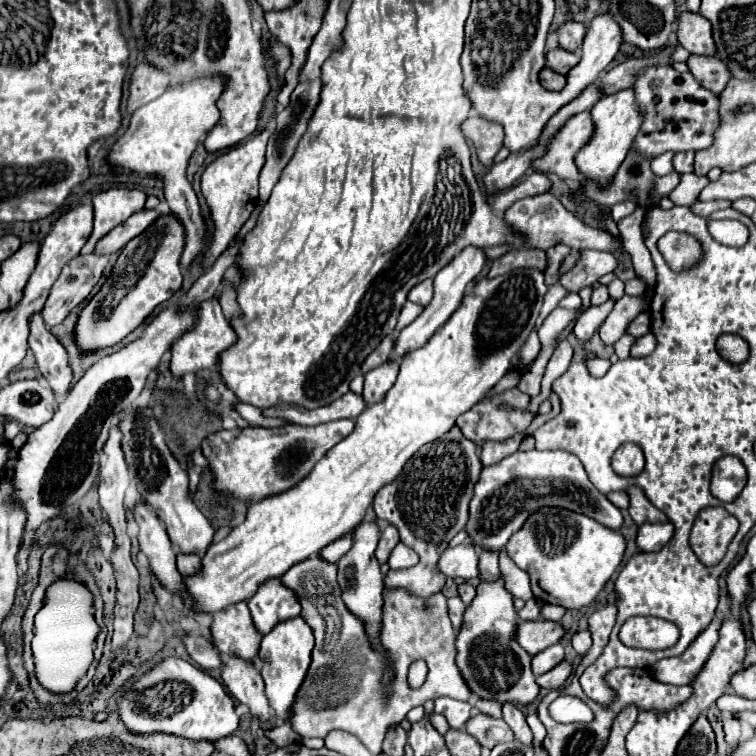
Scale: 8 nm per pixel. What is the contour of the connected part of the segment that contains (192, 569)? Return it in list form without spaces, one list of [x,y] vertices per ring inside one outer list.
[[[178,554],[176,568],[182,576],[196,574],[200,570],[200,556],[198,554]]]

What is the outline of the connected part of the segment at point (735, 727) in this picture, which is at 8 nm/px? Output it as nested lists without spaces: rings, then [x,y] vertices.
[[[732,714],[724,716],[724,734],[726,734],[726,742],[730,746],[730,750],[734,750],[740,740],[742,740],[742,724],[738,720],[732,720]]]

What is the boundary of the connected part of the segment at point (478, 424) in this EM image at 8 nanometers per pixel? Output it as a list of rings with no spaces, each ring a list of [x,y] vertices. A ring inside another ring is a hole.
[[[510,388],[510,390],[504,390],[504,392],[500,392],[500,394],[486,396],[484,400],[480,400],[472,410],[464,412],[464,414],[456,420],[456,426],[458,426],[460,432],[462,432],[468,440],[472,440],[478,448],[482,448],[486,442],[502,442],[502,440],[512,438],[514,434],[524,432],[524,430],[530,426],[530,422],[532,422],[534,416],[532,416],[530,412],[524,412],[524,410],[522,410],[522,408],[528,406],[528,402],[530,402],[530,396],[528,396],[528,394],[520,392],[518,388]],[[502,402],[512,404],[516,410],[512,410],[512,412],[502,412],[502,410],[498,410],[498,404],[502,404]]]

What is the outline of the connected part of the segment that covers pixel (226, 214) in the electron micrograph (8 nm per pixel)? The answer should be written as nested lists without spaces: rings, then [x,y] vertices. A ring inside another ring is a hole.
[[[272,118],[262,134],[258,134],[258,136],[238,144],[236,148],[228,150],[226,154],[218,156],[202,174],[202,182],[200,182],[202,194],[206,198],[206,204],[210,206],[212,220],[216,224],[212,244],[204,256],[204,266],[210,266],[230,246],[230,242],[234,240],[238,230],[244,226],[244,222],[252,214],[252,208],[256,208],[256,192],[258,192],[256,176],[260,174],[260,168],[264,166],[266,142],[268,142],[268,136],[274,132],[274,124],[276,122]]]

